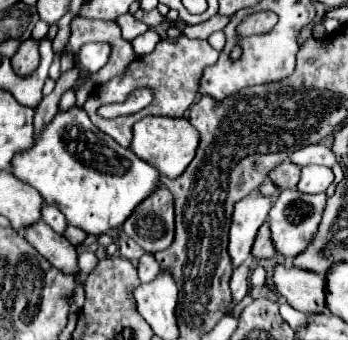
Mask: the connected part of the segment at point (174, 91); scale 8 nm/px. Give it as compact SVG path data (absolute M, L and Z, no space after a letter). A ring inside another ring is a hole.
M178 36L178 40L160 40L154 48L154 52L136 58L122 76L112 78L110 82L98 86L86 100L84 110L88 112L90 120L108 136L112 136L120 146L130 146L132 142L132 126L134 122L146 118L146 116L182 116L186 108L194 102L198 80L202 76L202 68L214 64L218 60L218 52L206 42L206 40L190 40L186 36ZM136 88L150 88L154 94L154 100L144 110L130 114L130 116L116 116L112 120L106 120L98 114L98 108L104 104L116 104L124 102L130 92Z

